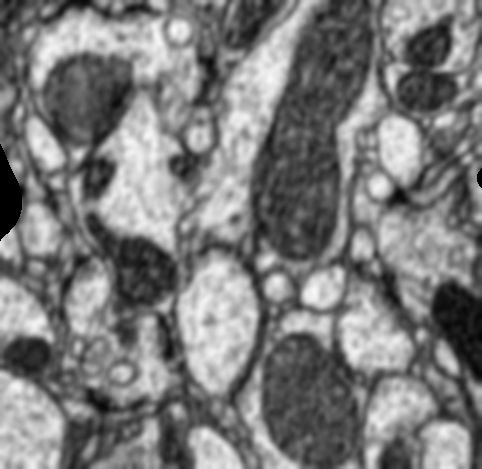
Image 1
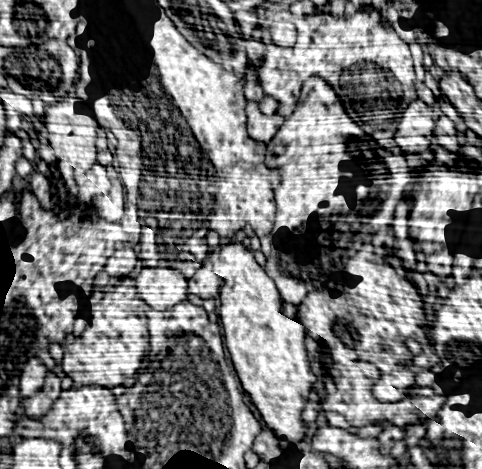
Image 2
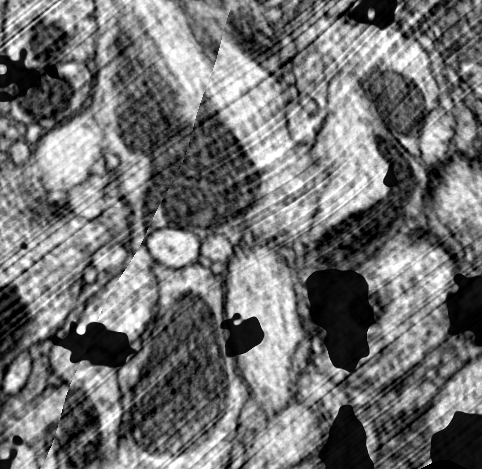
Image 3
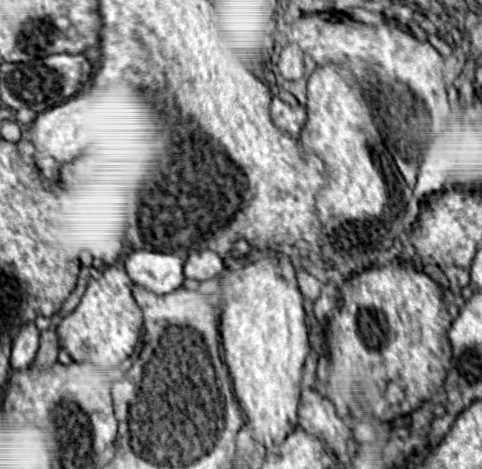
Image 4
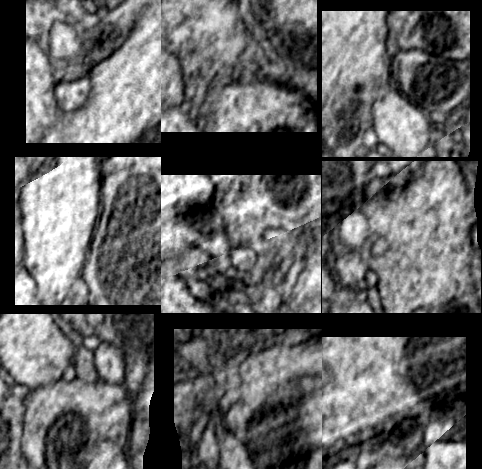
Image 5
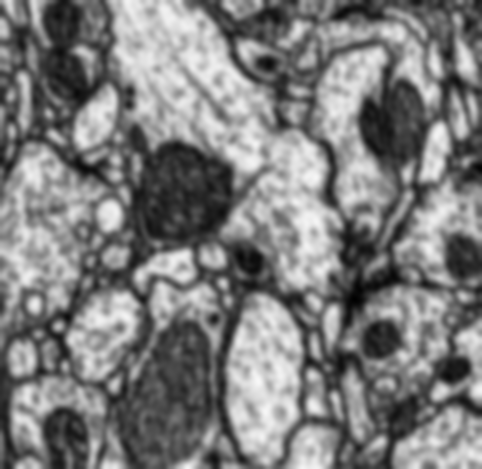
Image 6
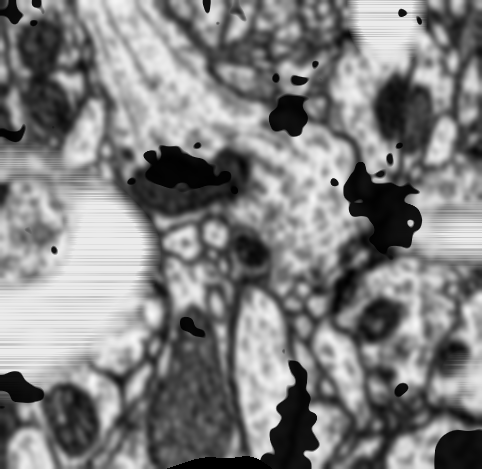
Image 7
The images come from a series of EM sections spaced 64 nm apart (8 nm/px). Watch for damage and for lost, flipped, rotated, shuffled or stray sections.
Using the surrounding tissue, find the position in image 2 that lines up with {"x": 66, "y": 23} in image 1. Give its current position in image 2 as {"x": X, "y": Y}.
{"x": 376, "y": 28}

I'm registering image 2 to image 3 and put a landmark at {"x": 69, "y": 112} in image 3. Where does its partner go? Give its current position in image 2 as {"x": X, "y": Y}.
{"x": 63, "y": 87}

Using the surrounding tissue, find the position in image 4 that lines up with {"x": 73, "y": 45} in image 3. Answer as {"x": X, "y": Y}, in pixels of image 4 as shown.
{"x": 67, "y": 39}

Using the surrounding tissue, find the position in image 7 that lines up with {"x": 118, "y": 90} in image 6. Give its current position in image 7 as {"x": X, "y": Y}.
{"x": 101, "y": 108}

